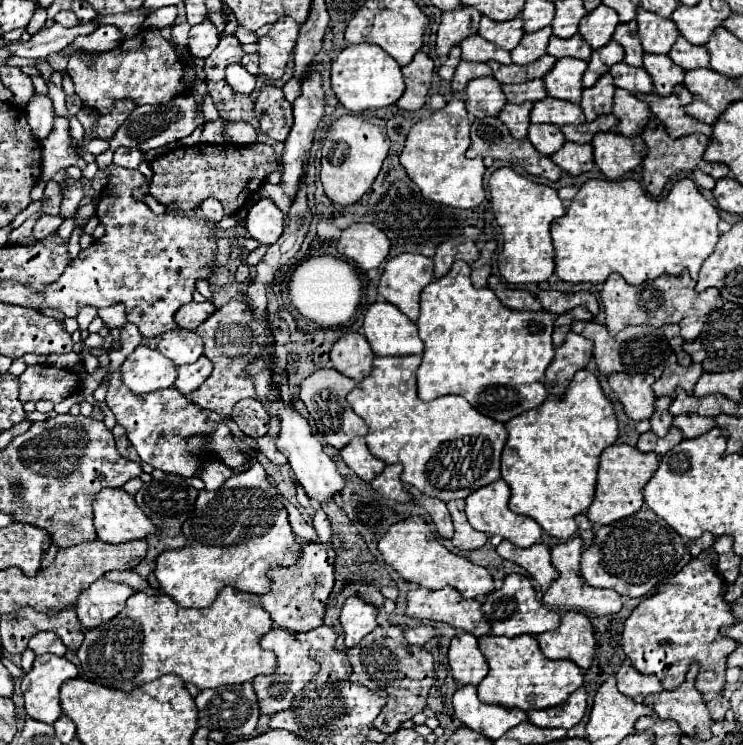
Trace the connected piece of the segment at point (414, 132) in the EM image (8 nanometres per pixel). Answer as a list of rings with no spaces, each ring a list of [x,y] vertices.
[[[450,100],[442,110],[432,112],[428,118],[416,122],[410,128],[406,146],[400,154],[400,164],[406,168],[410,180],[418,184],[424,198],[454,208],[474,208],[486,198],[484,192],[486,166],[480,156],[476,156],[474,160],[468,160],[464,156],[468,146],[470,146],[470,120],[466,106],[462,100]]]

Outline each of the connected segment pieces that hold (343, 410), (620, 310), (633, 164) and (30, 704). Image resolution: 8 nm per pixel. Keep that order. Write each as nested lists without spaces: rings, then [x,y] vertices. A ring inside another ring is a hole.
[[[334,368],[316,370],[300,386],[300,400],[306,404],[310,416],[316,422],[316,434],[320,434],[324,438],[324,442],[334,446],[336,450],[342,450],[352,438],[368,434],[366,422],[360,416],[356,416],[354,410],[350,408],[350,404],[346,402],[346,396],[348,396],[348,392],[354,390],[354,386],[356,386],[356,382],[352,378],[346,378],[344,374],[340,374]]]
[[[612,274],[604,282],[604,290],[600,296],[604,302],[604,310],[606,310],[606,328],[612,336],[630,324],[634,324],[634,326],[648,324],[654,328],[660,328],[664,324],[680,324],[682,338],[696,340],[704,326],[704,322],[698,322],[698,320],[702,316],[710,314],[712,310],[720,310],[720,306],[724,306],[724,298],[720,296],[720,292],[716,288],[708,288],[706,292],[698,294],[692,286],[686,286],[680,276],[676,278],[676,276],[668,276],[668,274],[664,274],[656,280],[650,280],[650,288],[648,286],[630,286],[628,282],[624,282],[624,278],[620,274]]]
[[[596,134],[592,140],[596,166],[610,180],[622,178],[626,172],[642,166],[646,156],[646,144],[640,136],[628,138],[622,134]]]
[[[54,654],[36,656],[32,670],[24,676],[20,686],[28,716],[54,724],[62,716],[60,686],[72,678],[78,678],[78,668],[70,660]]]

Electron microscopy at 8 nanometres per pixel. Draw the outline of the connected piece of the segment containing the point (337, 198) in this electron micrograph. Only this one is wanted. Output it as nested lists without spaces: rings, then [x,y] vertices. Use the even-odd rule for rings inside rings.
[[[358,114],[338,118],[326,134],[322,144],[322,172],[320,180],[326,196],[340,206],[358,202],[374,184],[380,174],[382,162],[388,156],[390,138],[386,134],[386,122],[380,118],[364,118]]]

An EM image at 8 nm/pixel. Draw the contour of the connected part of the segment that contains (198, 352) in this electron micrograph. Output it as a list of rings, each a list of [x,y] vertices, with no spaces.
[[[172,330],[162,336],[158,350],[166,358],[170,358],[176,366],[182,366],[182,364],[196,362],[204,352],[204,344],[202,338],[194,332],[184,330],[184,338],[182,338],[182,330]]]

